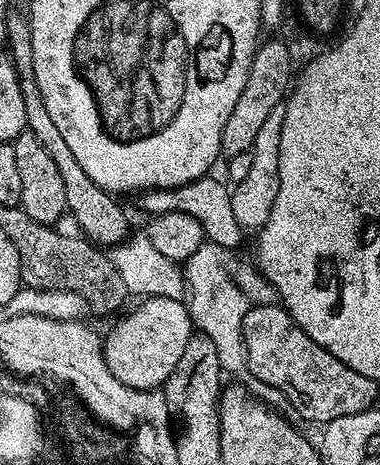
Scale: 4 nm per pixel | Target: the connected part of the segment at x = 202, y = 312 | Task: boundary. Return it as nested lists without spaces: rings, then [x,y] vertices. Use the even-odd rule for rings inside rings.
[[[135,232],[128,241],[120,242],[113,250],[113,261],[117,272],[125,280],[125,288],[132,294],[146,297],[173,297],[182,299],[183,269],[187,276],[186,305],[198,333],[209,336],[217,347],[217,360],[228,375],[247,374],[247,353],[243,343],[243,321],[249,309],[249,303],[257,306],[280,305],[277,288],[264,274],[260,274],[254,265],[239,266],[235,270],[235,282],[231,279],[231,270],[227,267],[228,251],[217,244],[204,241],[193,256],[189,256],[185,267],[169,260],[169,256],[161,256],[153,244],[149,244],[146,233]]]

